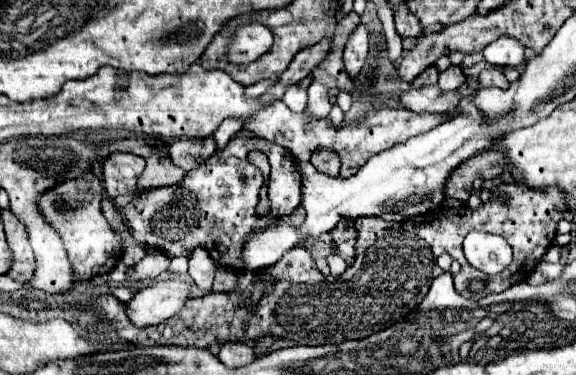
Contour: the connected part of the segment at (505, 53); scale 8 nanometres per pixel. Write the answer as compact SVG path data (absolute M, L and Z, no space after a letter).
M505 36L491 42L483 50L483 56L493 66L519 66L523 62L523 50L525 48L521 46L521 42L515 42L513 38Z

